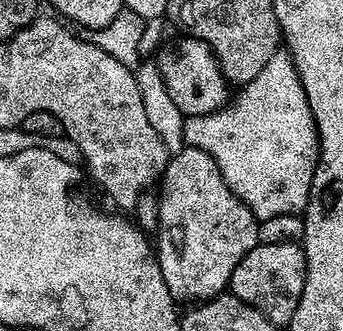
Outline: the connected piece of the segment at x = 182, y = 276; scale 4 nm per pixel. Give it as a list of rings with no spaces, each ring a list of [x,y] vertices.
[[[185,145],[183,150],[169,157],[164,176],[158,183],[158,197],[160,229],[154,235],[154,249],[162,268],[162,280],[166,280],[166,288],[170,288],[173,298],[180,304],[207,301],[225,293],[242,256],[246,256],[246,252],[253,250],[259,243],[260,222],[254,212],[250,212],[250,208],[246,208],[246,204],[230,190],[226,180],[222,180],[222,172],[218,172],[214,156],[190,145]]]

